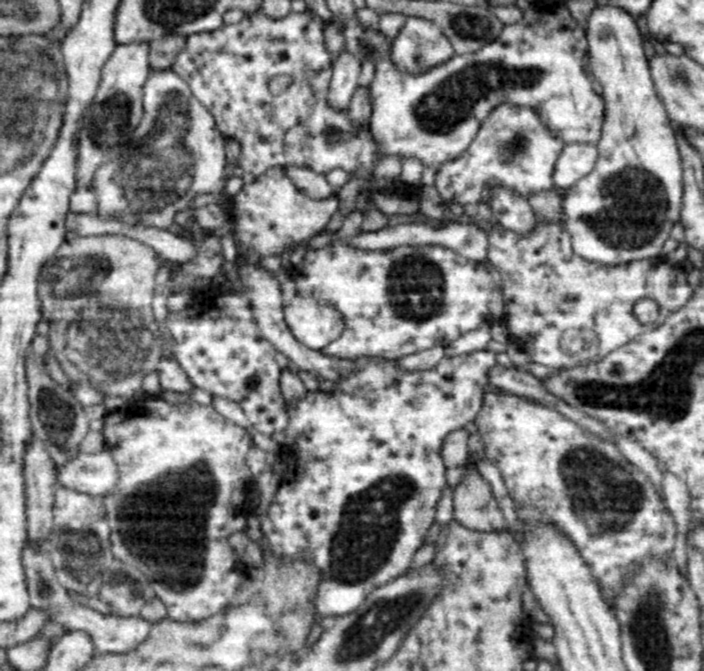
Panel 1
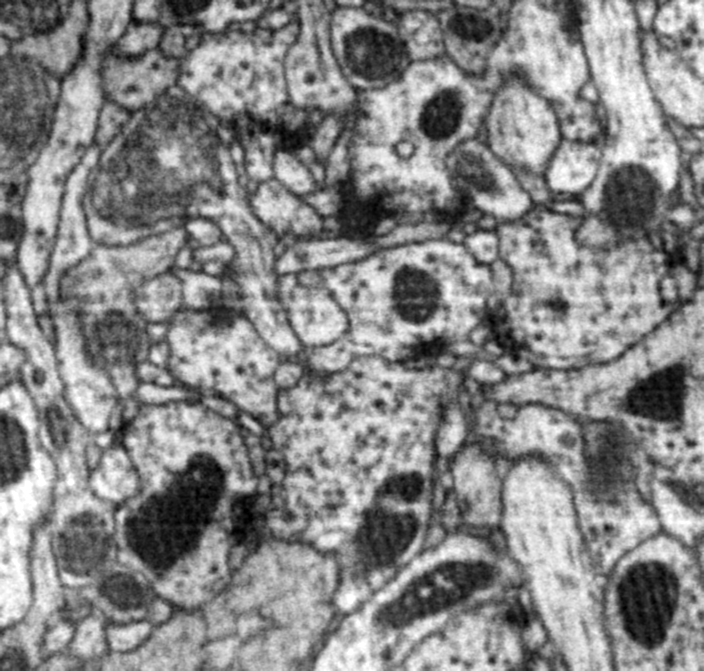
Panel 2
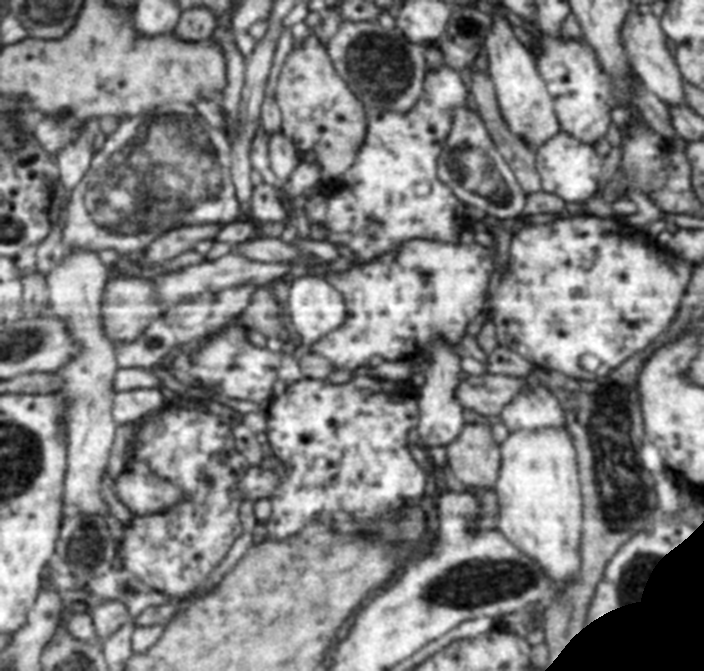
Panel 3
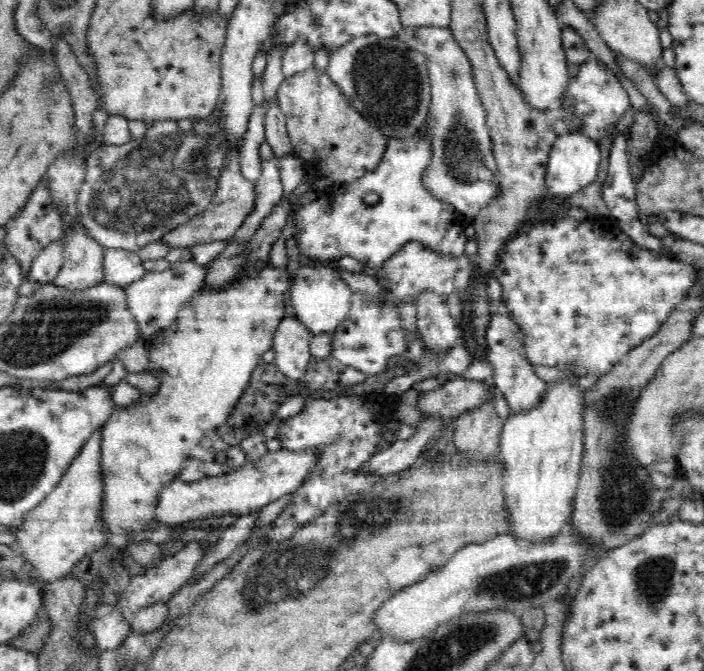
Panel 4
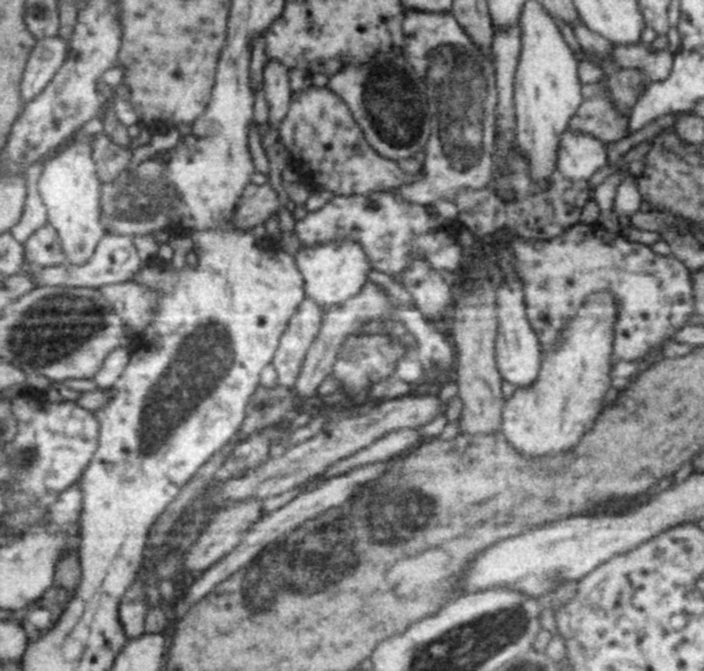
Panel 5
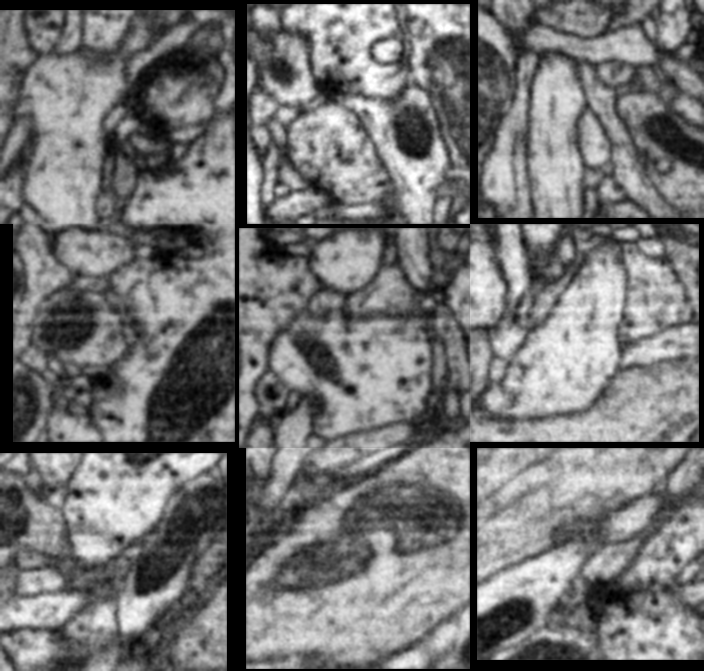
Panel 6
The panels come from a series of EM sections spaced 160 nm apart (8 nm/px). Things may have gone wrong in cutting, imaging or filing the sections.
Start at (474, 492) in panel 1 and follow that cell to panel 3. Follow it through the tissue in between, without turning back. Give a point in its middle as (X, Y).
(475, 461)

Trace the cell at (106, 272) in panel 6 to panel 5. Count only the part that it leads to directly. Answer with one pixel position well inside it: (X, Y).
(44, 248)

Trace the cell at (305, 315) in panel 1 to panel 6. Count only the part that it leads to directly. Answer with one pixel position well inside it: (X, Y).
(348, 259)

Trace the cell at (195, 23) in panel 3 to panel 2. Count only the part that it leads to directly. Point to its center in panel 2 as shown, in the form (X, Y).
(176, 41)

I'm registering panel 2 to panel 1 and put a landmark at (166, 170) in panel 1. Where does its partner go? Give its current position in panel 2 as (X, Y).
(166, 170)

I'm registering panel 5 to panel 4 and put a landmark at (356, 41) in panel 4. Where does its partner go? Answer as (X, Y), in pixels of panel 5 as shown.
(356, 41)

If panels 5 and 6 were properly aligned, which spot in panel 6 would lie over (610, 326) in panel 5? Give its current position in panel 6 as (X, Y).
(604, 320)

